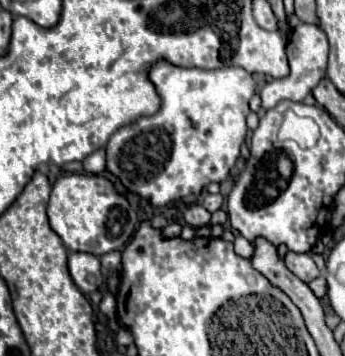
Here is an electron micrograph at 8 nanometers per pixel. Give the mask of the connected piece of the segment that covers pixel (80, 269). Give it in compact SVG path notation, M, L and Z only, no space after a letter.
M72 252L68 256L68 270L70 270L70 276L72 276L74 284L84 294L92 294L104 282L102 268L100 268L100 260L96 256L92 256L92 254Z

